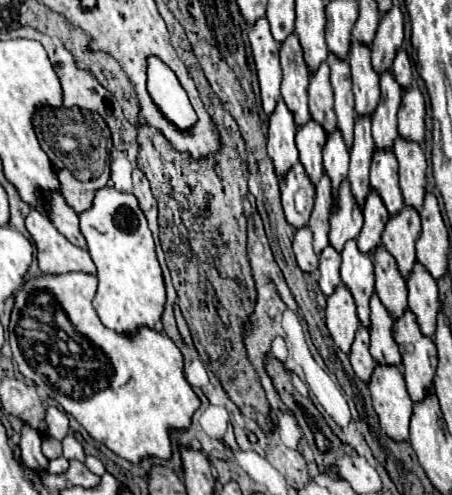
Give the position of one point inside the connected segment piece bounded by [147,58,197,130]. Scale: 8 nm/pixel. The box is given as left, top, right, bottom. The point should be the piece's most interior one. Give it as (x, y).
(163, 86)

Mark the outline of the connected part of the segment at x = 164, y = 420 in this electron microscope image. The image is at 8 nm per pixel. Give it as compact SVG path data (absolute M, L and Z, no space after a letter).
M67 272L67 274L61 274L61 276L39 276L35 280L27 280L15 294L15 308L13 308L13 314L11 314L11 324L9 324L9 344L11 344L11 350L13 350L13 360L17 362L19 366L19 372L29 378L31 382L35 382L35 386L39 386L41 390L45 390L51 398L55 398L63 410L67 414L71 414L87 432L93 440L97 442L103 442L111 452L115 452L117 456L129 460L131 464L139 464L143 462L145 458L161 458L161 460L171 460L173 456L173 448L171 448L171 432L177 430L187 430L191 426L191 416L193 412L201 406L197 394L193 392L193 388L189 386L185 374L183 374L183 356L181 356L181 350L173 344L173 340L169 340L169 336L165 334L159 334L155 330L149 330L149 328L141 328L137 332L137 336L133 338L123 338L123 336L117 336L117 332L105 328L93 308L93 298L95 298L95 292L97 292L97 278L95 276L89 276L89 274L83 274L83 272Z

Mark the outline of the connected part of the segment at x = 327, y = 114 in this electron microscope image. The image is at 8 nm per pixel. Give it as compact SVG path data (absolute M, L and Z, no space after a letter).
M321 62L319 68L313 70L307 90L309 90L311 118L317 120L329 134L329 128L337 128L337 118L335 118L335 110L333 110L333 88L329 82L329 64L327 62Z

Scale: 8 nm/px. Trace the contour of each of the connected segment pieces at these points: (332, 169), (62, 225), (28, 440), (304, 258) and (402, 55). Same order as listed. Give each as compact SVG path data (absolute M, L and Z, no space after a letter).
M339 128L327 136L327 142L323 146L323 168L333 182L333 188L337 188L337 184L347 176L349 150Z
M61 194L53 196L53 200L49 202L49 218L53 220L55 228L75 246L85 248L87 242L79 230L79 218L73 212L73 208L69 208L69 204L65 202L65 198Z
M23 424L19 448L21 448L21 460L23 460L23 466L25 466L25 468L35 470L35 472L39 472L39 474L47 472L49 460L47 460L47 458L43 456L43 452L41 452L41 434L33 432L27 424Z
M301 226L295 230L295 238L293 238L293 250L297 256L297 264L301 266L303 272L313 272L319 264L319 258L313 250L313 234L309 230L309 226Z
M405 48L397 50L397 56L393 60L393 74L397 76L397 82L401 84L401 88L407 88L411 84L411 62L407 58Z

